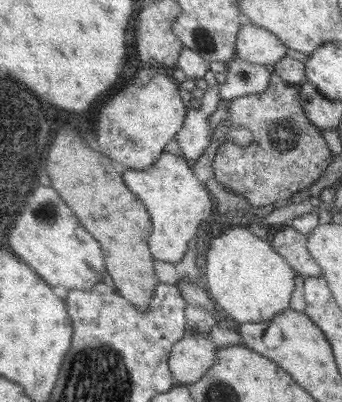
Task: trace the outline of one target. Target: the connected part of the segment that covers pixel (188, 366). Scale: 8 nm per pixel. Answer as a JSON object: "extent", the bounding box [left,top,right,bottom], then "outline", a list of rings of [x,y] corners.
{"extent":[170,332,217,386],"outline":[[[195,332],[182,338],[170,353],[170,372],[181,386],[199,381],[216,362],[217,344],[208,334]]]}

